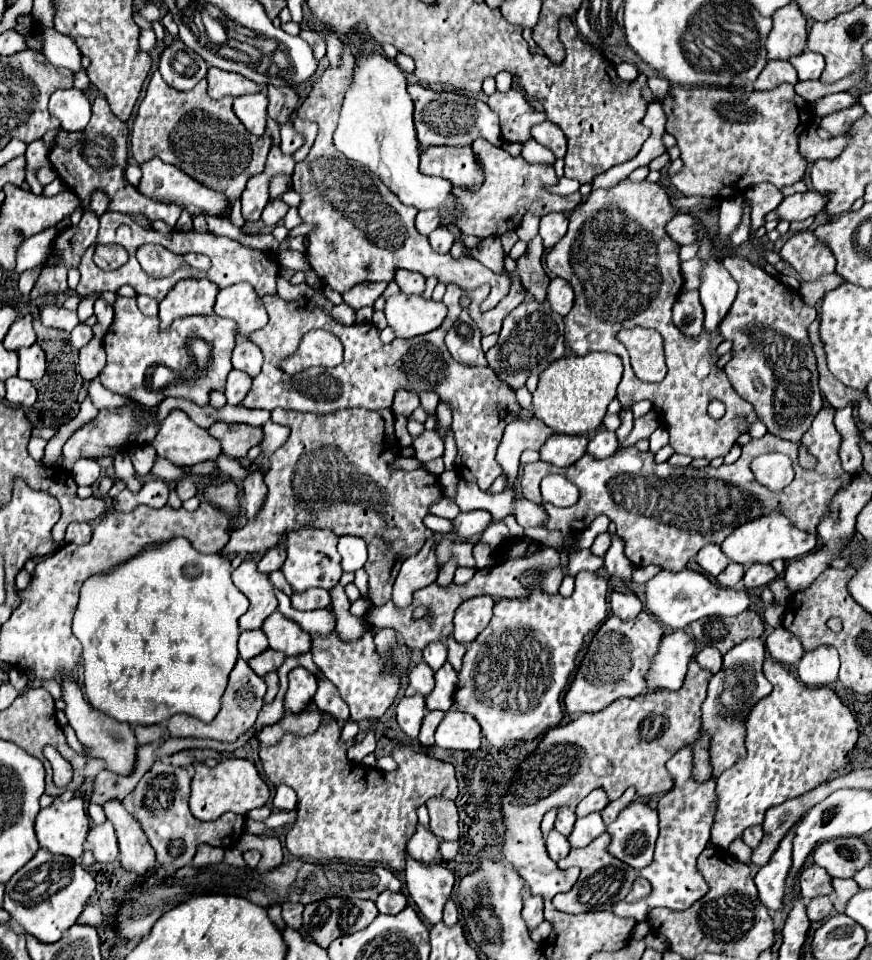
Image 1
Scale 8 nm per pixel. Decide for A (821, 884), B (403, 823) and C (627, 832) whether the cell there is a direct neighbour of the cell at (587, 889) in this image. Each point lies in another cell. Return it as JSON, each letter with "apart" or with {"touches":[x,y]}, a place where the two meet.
{"A":"apart","B":"apart","C":{"touches":[616,856]}}

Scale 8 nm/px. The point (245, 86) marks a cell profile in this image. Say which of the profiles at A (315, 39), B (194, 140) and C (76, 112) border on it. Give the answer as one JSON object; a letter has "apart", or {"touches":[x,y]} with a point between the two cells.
{"A":"apart","B":{"touches":[211,96]},"C":"apart"}

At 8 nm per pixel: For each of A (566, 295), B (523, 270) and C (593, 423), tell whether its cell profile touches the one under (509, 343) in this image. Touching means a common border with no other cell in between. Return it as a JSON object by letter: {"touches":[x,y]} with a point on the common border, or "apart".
{"A":{"touches":[553,310]},"B":{"touches":[537,300]},"C":{"touches":[551,362]}}

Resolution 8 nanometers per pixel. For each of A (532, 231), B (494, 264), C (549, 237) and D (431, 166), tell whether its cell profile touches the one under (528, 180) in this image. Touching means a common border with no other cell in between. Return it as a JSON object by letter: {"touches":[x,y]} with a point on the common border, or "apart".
{"A":{"touches":[524,216]},"B":{"touches":[491,236]},"C":{"touches":[553,212]},"D":{"touches":[479,169]}}

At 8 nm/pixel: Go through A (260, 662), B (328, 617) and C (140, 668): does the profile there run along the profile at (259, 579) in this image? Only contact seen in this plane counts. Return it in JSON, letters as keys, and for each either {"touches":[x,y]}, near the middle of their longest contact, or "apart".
{"A":"apart","B":{"touches":[275,597]},"C":{"touches":[240,592]}}

